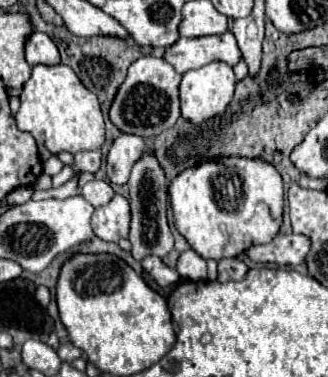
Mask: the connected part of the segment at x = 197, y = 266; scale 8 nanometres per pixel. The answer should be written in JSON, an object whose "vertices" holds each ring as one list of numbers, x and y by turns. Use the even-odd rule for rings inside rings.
{"vertices":[[187,250,179,256,177,260,177,272,183,280,205,280,207,278,207,266,205,266,205,260,193,252,193,250]]}

